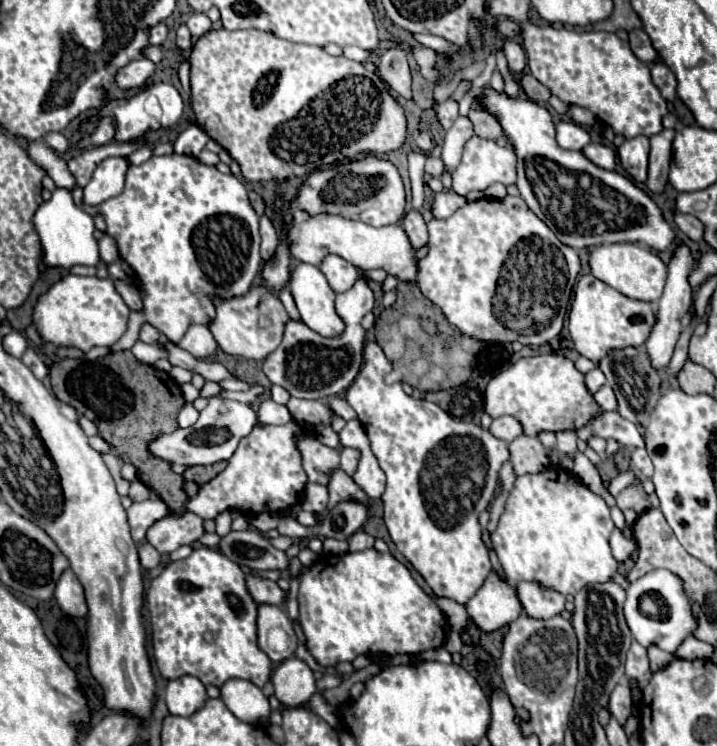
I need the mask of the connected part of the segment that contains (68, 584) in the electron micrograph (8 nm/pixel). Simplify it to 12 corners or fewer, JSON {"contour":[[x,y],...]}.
{"contour":[[71,569],[55,599],[67,615],[87,615],[83,587]]}

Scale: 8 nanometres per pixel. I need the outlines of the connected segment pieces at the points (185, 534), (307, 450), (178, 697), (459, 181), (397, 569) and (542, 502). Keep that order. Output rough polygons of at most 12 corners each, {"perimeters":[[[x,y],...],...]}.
{"perimeters":[[[193,513],[163,517],[149,527],[147,541],[173,553],[203,535]],[[301,435],[299,449],[309,481],[327,485],[339,453]],[[191,675],[169,681],[171,715],[189,717],[207,701],[205,685]],[[471,137],[453,171],[467,195],[517,179],[511,147]],[[391,553],[321,555],[299,623],[321,667],[441,647]],[[551,465],[515,479],[491,541],[511,585],[617,575],[607,503]]]}

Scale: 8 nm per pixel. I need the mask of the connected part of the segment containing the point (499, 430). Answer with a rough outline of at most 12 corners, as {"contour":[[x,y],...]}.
{"contour":[[511,415],[493,419],[489,433],[511,443],[523,429]]}

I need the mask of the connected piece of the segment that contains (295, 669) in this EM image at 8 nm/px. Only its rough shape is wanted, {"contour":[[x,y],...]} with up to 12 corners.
{"contour":[[285,659],[271,681],[285,707],[301,707],[317,693],[313,671]]}

